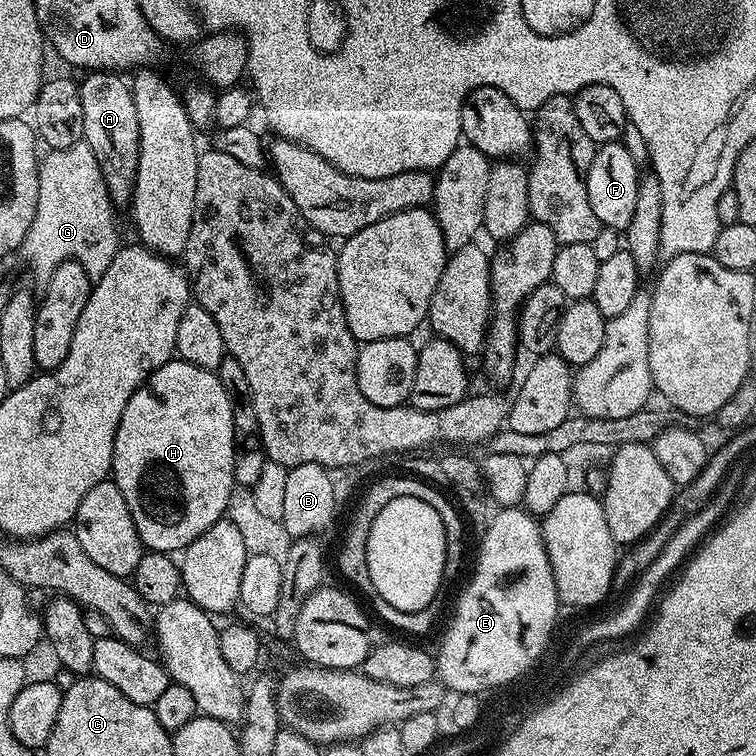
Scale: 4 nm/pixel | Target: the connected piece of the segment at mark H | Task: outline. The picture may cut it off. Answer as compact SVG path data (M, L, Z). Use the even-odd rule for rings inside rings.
M179 358L167 360L161 368L154 370L146 378L144 385L138 390L134 390L130 402L126 402L126 410L122 410L122 422L118 426L114 438L110 476L111 479L115 480L118 490L122 490L122 498L126 498L126 506L130 506L130 518L134 518L134 526L140 535L141 545L147 551L179 553L187 544L194 542L194 538L206 534L206 530L210 530L210 526L214 526L214 522L225 519L236 484L234 478L234 414L232 413L232 405L226 390L222 390L222 382L216 372L202 370L202 366L194 366Z

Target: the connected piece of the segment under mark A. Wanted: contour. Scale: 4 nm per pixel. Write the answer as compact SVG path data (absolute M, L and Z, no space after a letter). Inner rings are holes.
M89 71L79 83L83 112L83 141L91 148L113 203L129 203L137 182L140 127L129 81L114 72Z

